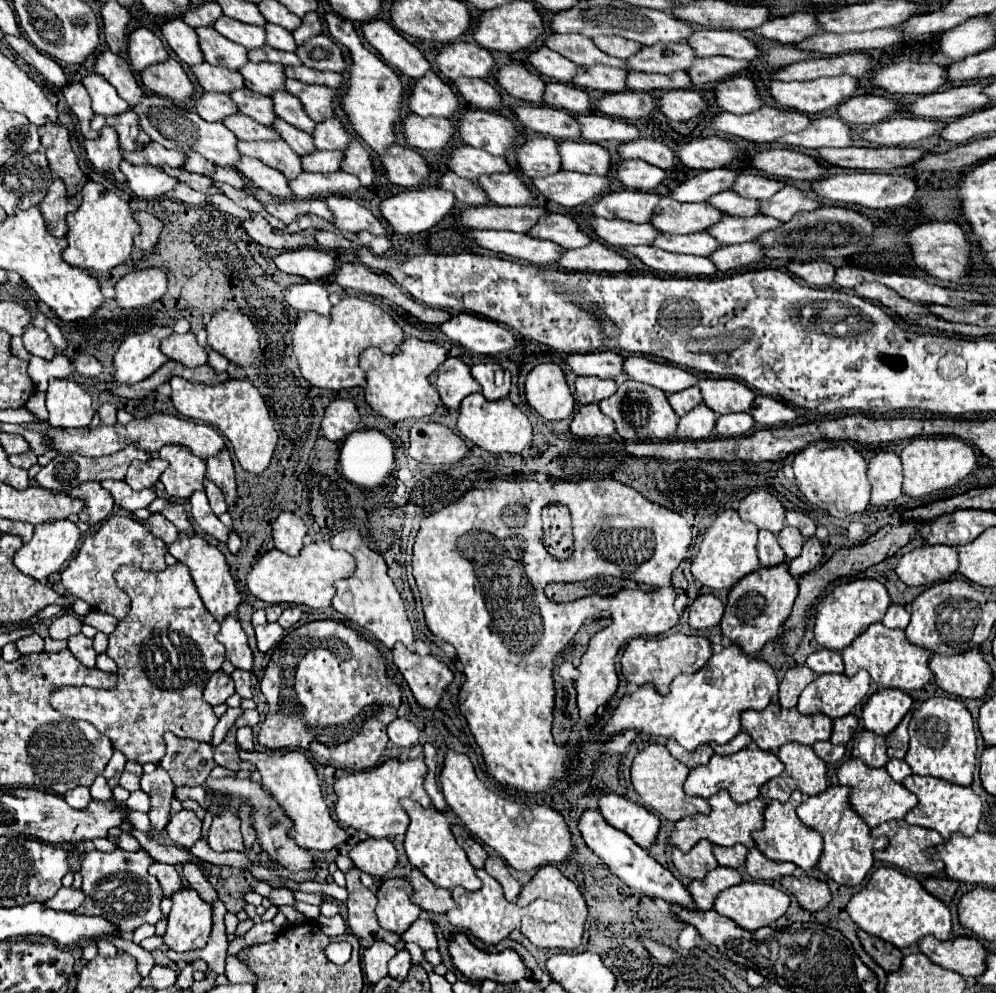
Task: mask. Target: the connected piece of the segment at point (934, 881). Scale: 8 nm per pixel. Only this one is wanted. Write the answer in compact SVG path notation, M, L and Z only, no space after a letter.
M883 866L875 870L869 884L849 900L847 912L861 930L883 938L899 950L913 946L927 934L933 934L939 940L951 940L951 912L947 904L953 900L959 882L949 878L925 878L921 884L913 876L905 876L891 866Z

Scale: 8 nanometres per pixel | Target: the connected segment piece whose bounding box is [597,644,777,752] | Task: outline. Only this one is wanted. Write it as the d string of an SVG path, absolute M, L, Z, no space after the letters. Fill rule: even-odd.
M731 644L713 654L699 672L677 676L671 682L671 692L667 696L661 696L651 684L643 684L635 692L625 694L597 740L607 742L619 732L635 730L643 740L655 736L673 738L689 752L699 744L727 744L741 732L741 712L749 708L763 710L771 702L773 692L777 692L773 668L763 660L745 656L739 646Z

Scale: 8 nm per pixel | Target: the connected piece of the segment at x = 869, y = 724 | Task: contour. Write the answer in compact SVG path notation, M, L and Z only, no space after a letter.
M879 690L863 706L863 724L867 730L887 736L911 710L911 696L901 690Z

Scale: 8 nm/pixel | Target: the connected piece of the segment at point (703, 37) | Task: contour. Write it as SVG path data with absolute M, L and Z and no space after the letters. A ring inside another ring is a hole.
M695 30L687 44L695 50L695 56L699 58L721 54L753 60L759 54L759 48L735 30Z

